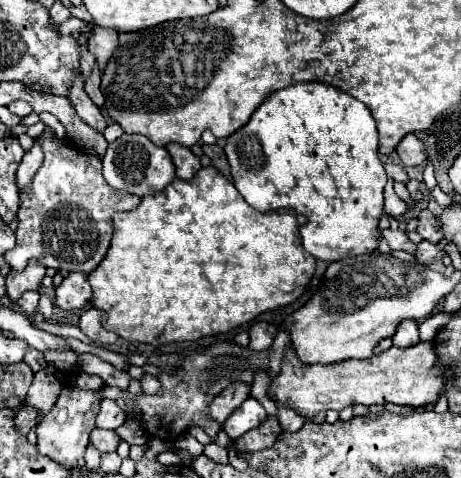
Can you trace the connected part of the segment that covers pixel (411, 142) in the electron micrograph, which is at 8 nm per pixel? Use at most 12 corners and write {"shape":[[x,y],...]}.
{"shape":[[415,134],[399,142],[395,150],[405,166],[427,160],[425,148]]}

